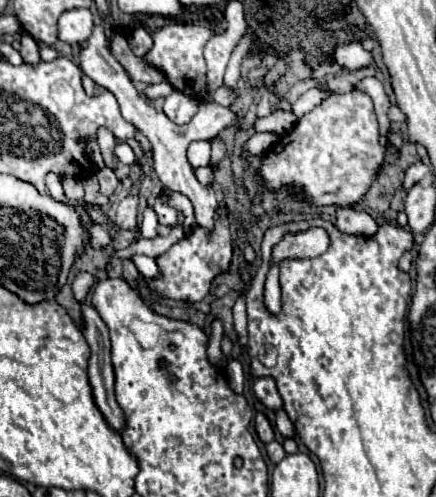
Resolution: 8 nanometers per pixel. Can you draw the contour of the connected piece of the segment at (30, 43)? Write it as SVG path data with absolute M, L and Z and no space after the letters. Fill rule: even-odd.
M22 34L22 48L20 48L20 54L22 58L28 62L28 64L38 64L40 62L40 48L36 44L36 40L30 36L30 34Z

